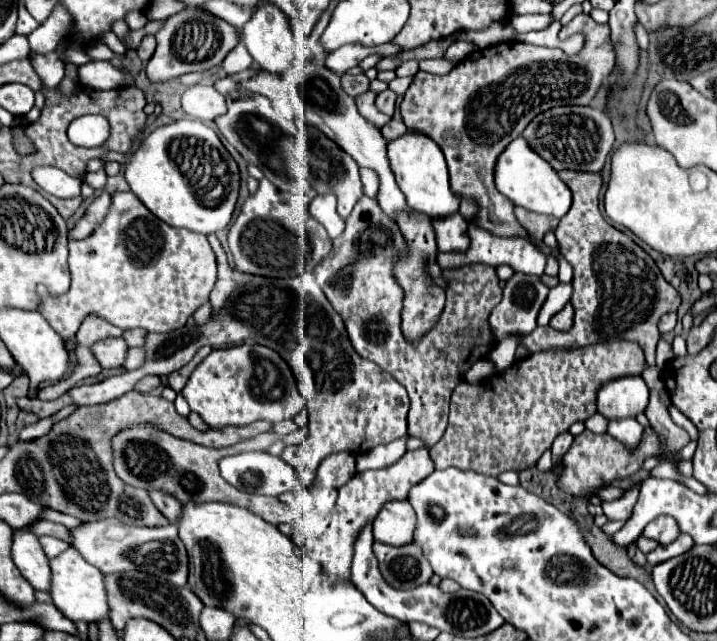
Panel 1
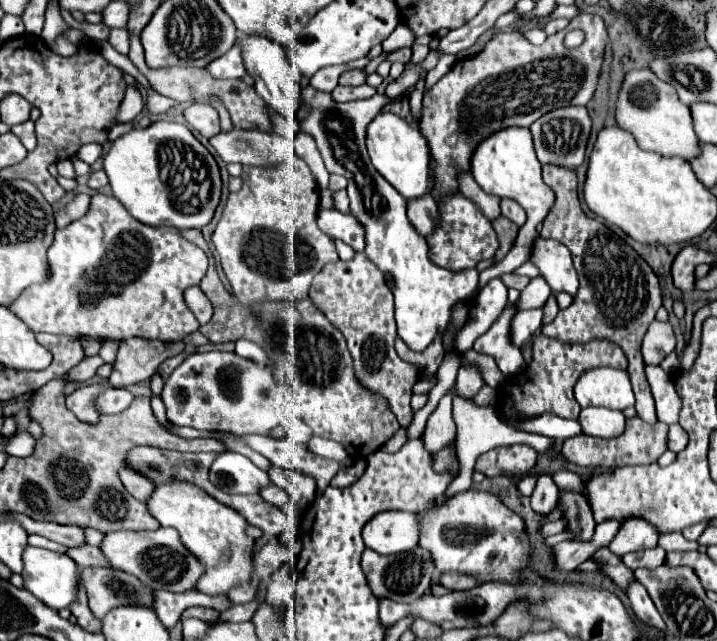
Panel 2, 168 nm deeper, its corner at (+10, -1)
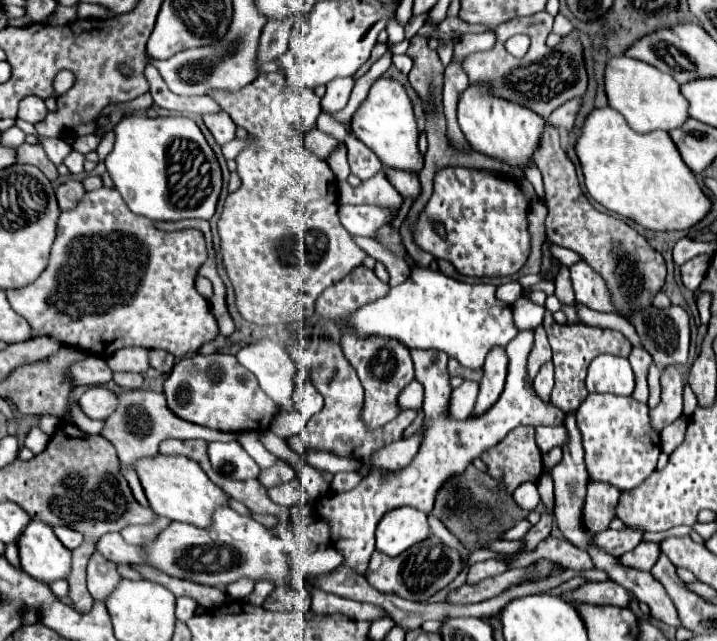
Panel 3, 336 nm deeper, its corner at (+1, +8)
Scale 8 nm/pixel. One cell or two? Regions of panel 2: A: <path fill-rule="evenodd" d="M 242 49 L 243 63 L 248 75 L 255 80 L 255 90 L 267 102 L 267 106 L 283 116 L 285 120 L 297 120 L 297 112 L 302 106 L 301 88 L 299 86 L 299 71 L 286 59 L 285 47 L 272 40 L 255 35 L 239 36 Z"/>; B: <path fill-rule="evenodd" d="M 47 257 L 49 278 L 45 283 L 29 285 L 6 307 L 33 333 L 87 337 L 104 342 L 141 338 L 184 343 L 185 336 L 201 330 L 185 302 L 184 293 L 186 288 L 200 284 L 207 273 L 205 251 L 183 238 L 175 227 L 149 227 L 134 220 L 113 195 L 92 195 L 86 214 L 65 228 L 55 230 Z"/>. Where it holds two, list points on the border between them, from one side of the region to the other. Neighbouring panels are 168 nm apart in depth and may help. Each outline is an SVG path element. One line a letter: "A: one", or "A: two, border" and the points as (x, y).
A: one
B: one

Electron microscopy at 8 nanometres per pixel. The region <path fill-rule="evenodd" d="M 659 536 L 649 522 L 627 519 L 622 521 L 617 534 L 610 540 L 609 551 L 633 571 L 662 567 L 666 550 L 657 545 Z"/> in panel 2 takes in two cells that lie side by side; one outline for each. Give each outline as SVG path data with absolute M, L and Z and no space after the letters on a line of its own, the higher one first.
M627 519L622 521L617 534L609 542L609 551L614 556L622 558L629 552L646 550L657 546L659 534L647 521L641 519Z
M658 545L646 550L638 550L637 552L629 552L622 556L621 560L625 567L633 571L638 569L655 569L662 567L665 562L666 550Z

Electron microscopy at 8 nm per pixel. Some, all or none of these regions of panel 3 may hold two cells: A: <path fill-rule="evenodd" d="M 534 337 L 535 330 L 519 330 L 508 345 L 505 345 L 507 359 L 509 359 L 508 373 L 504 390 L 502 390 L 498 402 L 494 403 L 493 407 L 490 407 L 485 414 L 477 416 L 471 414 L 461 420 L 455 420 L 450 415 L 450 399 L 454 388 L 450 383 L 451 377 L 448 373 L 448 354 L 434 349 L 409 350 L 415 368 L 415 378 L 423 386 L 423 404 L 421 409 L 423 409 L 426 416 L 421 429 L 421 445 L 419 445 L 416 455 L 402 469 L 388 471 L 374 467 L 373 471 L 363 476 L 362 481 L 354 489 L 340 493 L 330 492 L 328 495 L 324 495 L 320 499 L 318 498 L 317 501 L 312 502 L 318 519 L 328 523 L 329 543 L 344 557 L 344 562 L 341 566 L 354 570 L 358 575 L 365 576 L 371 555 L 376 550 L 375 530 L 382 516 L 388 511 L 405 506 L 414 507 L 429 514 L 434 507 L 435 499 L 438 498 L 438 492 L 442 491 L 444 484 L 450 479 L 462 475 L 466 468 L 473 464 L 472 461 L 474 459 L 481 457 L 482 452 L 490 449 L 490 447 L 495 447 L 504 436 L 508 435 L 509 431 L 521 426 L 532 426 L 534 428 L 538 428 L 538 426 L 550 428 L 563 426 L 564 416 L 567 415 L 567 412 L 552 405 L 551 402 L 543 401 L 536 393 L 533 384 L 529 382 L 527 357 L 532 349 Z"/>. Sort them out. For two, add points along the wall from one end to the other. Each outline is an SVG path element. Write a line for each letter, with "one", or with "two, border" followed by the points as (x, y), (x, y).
A: one

